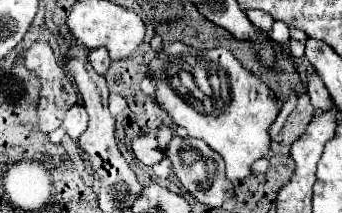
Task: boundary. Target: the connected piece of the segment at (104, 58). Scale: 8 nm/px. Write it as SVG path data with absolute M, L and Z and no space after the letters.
M104 47L92 49L90 55L88 55L88 61L94 67L94 71L100 73L100 75L104 75L108 71L108 67L110 67L110 57L108 57L108 51Z

